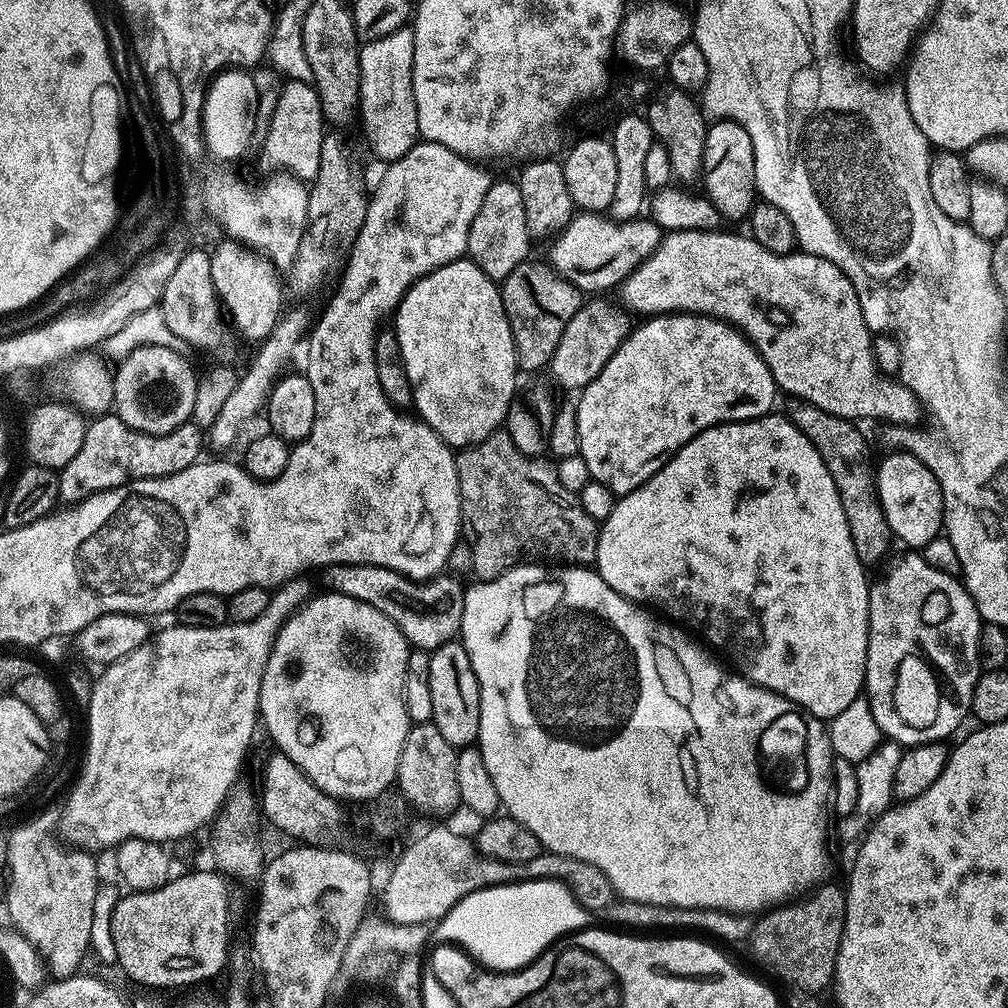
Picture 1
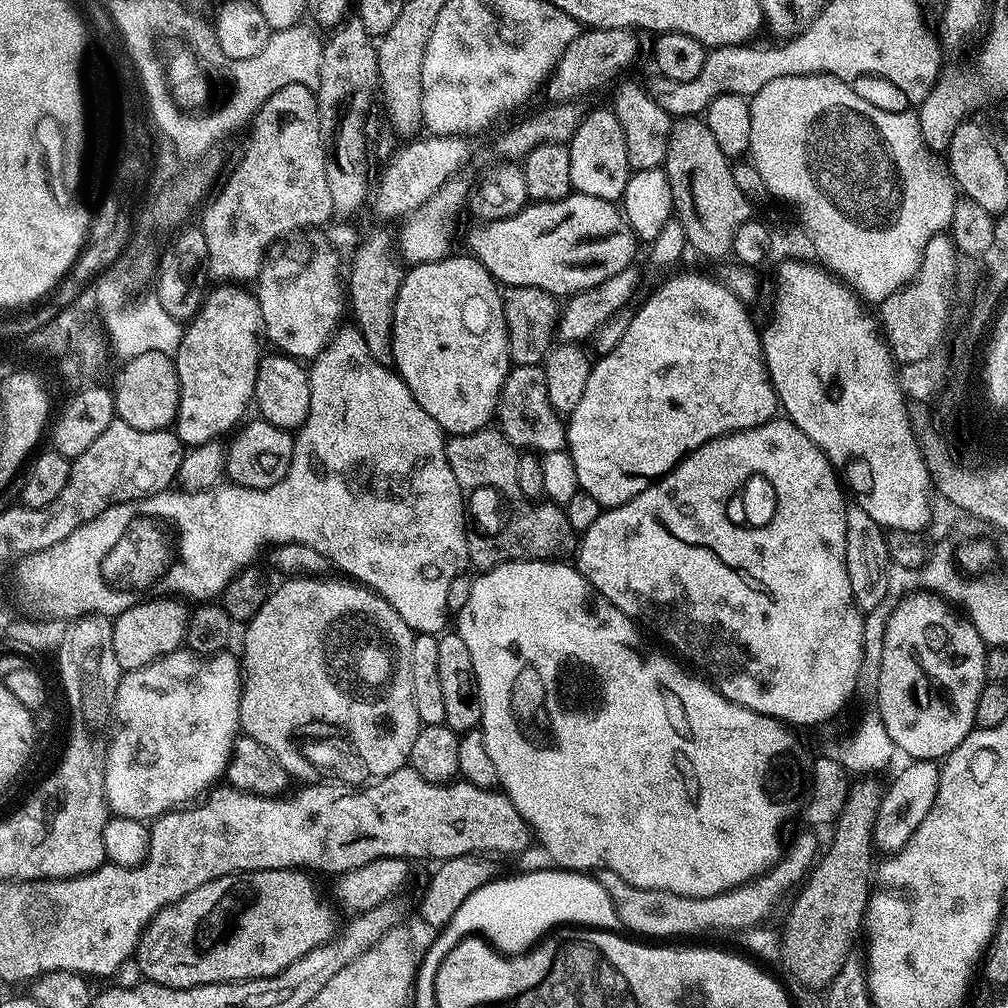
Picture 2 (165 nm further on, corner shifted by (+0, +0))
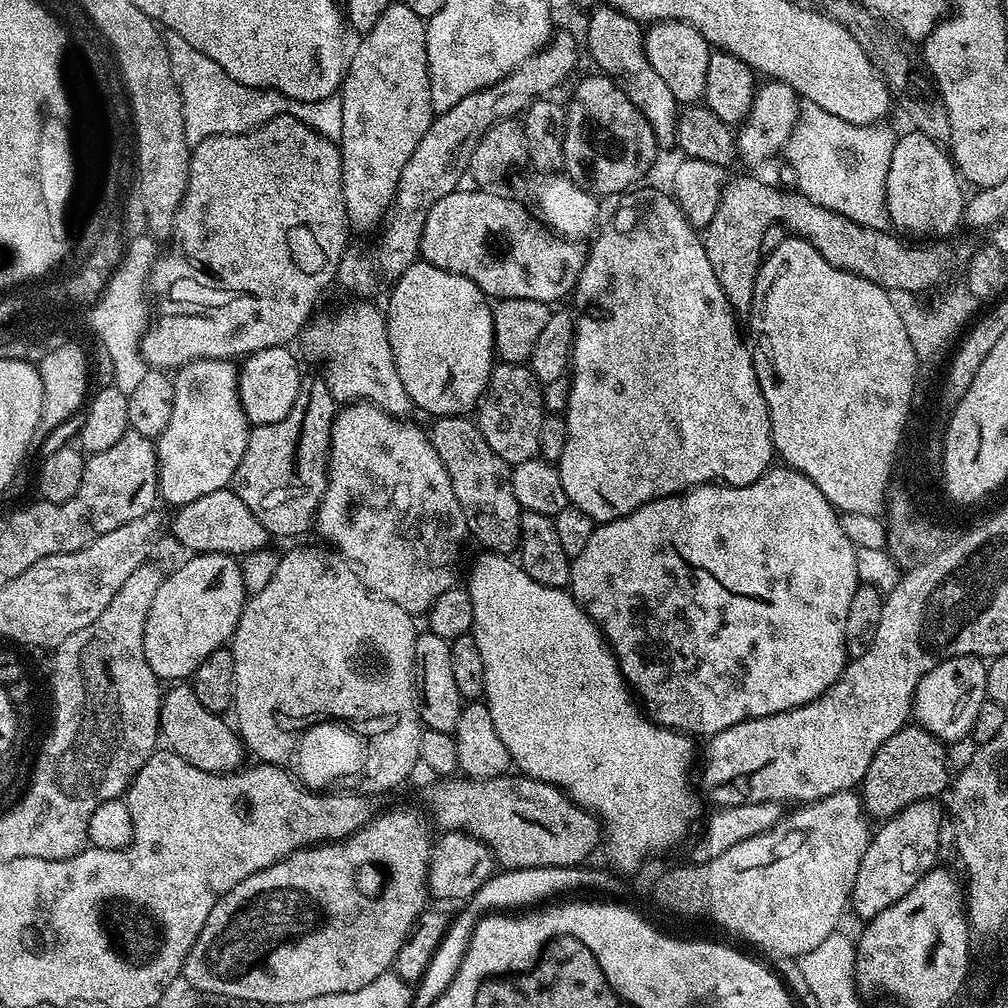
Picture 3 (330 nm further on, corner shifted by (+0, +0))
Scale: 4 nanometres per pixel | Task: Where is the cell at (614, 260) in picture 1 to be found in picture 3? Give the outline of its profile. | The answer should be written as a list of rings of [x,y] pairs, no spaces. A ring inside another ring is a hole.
[[[457,190],[431,206],[419,251],[423,263],[470,278],[470,282],[478,285],[488,298],[530,298],[551,305],[552,300],[562,299],[567,292],[569,295],[575,289],[584,265],[585,245],[553,234],[531,211],[528,213],[518,201],[508,196],[499,196],[496,190],[476,191],[480,192]]]

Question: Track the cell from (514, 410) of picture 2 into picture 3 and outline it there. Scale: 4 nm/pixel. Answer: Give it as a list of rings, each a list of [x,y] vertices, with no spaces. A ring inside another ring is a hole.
[[[500,362],[493,367],[492,379],[474,409],[474,423],[480,430],[480,437],[510,466],[539,457],[540,431],[546,415],[543,391],[531,367]]]

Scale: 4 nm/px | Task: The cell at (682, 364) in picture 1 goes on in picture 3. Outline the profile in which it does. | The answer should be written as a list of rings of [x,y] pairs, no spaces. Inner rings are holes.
[[[643,188],[625,195],[619,201],[621,204],[617,206],[616,213],[609,218],[608,225],[605,228],[603,225],[599,229],[598,235],[591,241],[592,248],[590,244],[587,249],[584,265],[574,289],[576,304],[580,307],[580,317],[575,317],[572,333],[572,389],[568,392],[568,412],[566,411],[568,437],[566,450],[562,450],[558,467],[562,478],[562,490],[566,490],[569,505],[582,510],[582,514],[586,514],[596,524],[617,520],[652,500],[679,496],[680,493],[697,488],[700,484],[718,483],[728,484],[731,488],[745,488],[759,476],[763,476],[774,464],[770,414],[766,398],[762,394],[762,386],[754,370],[749,345],[744,345],[744,340],[740,337],[740,328],[736,325],[738,317],[732,311],[722,286],[718,286],[718,274],[714,274],[710,258],[706,258],[704,241],[667,191],[664,193],[656,188]]]

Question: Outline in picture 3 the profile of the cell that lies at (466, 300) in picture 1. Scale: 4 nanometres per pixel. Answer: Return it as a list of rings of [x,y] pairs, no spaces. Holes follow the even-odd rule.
[[[415,262],[402,273],[391,285],[387,293],[388,308],[386,307],[386,323],[388,325],[388,337],[390,338],[390,350],[394,354],[394,366],[398,370],[398,378],[402,378],[402,386],[406,394],[412,399],[417,409],[429,412],[429,417],[439,418],[441,416],[462,416],[471,413],[480,402],[488,381],[492,379],[494,367],[494,334],[492,333],[492,304],[486,299],[484,291],[481,290],[470,278],[459,276],[453,272],[442,270],[433,264]]]

